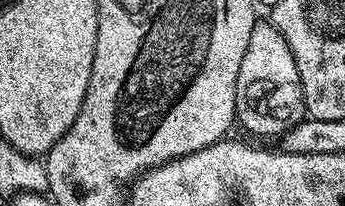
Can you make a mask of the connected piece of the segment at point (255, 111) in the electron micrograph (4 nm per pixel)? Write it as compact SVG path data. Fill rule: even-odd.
M270 20L256 21L249 35L249 48L241 60L241 70L237 72L237 96L235 112L238 125L245 126L251 132L261 134L282 134L291 126L303 121L307 106L303 103L301 76L289 52L289 44L275 23Z

